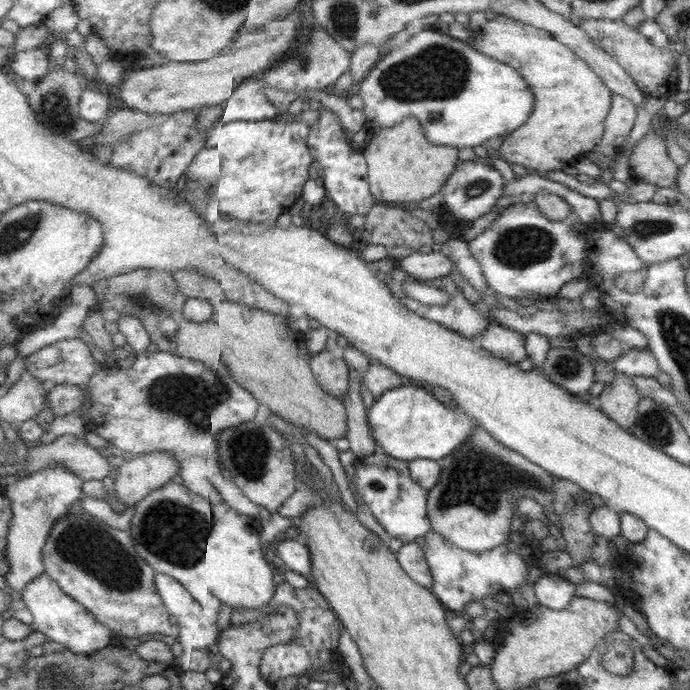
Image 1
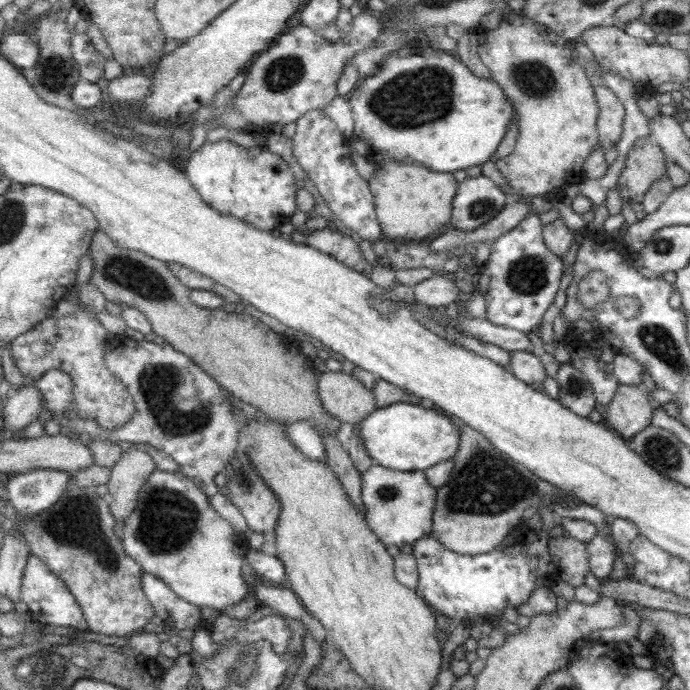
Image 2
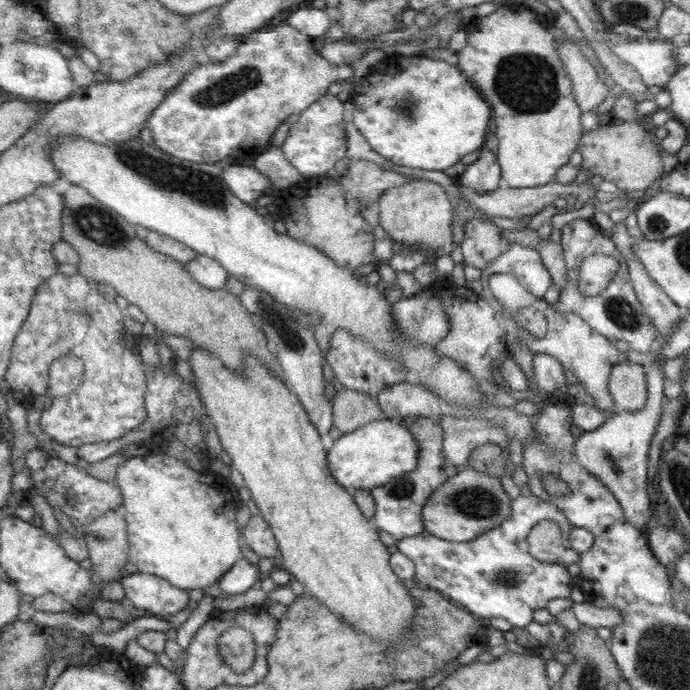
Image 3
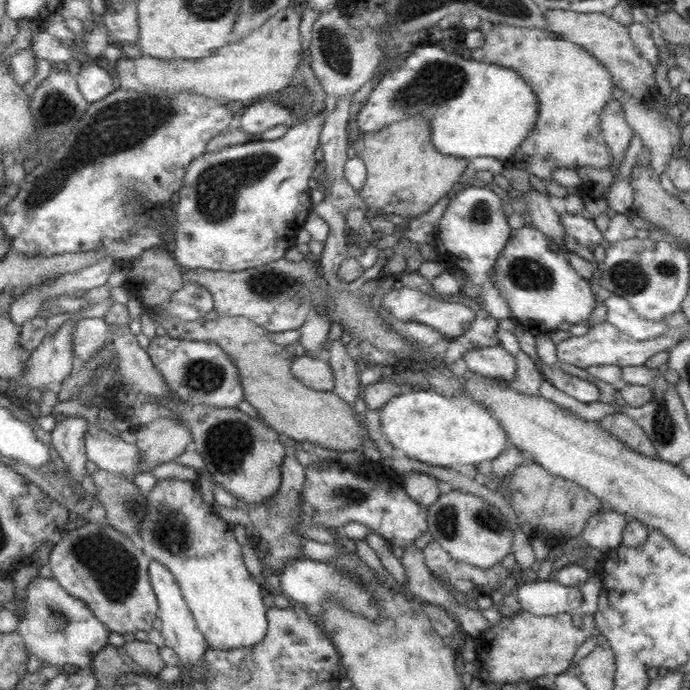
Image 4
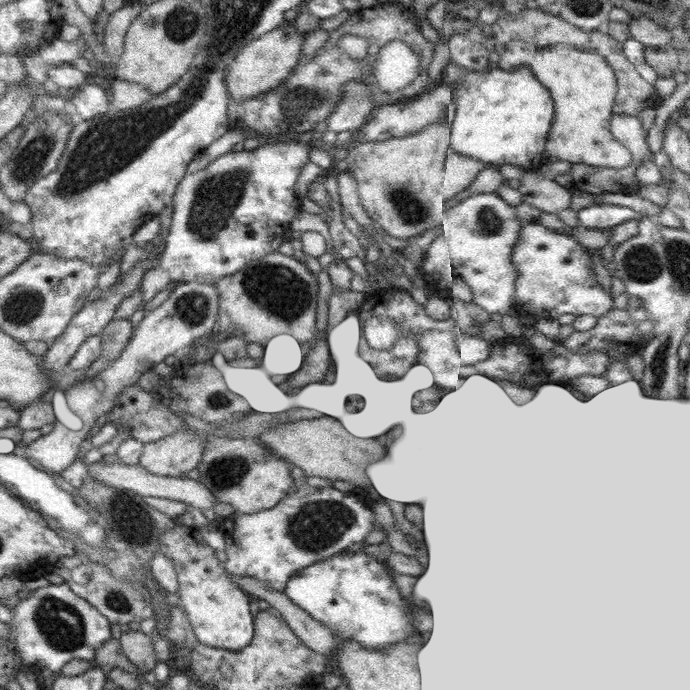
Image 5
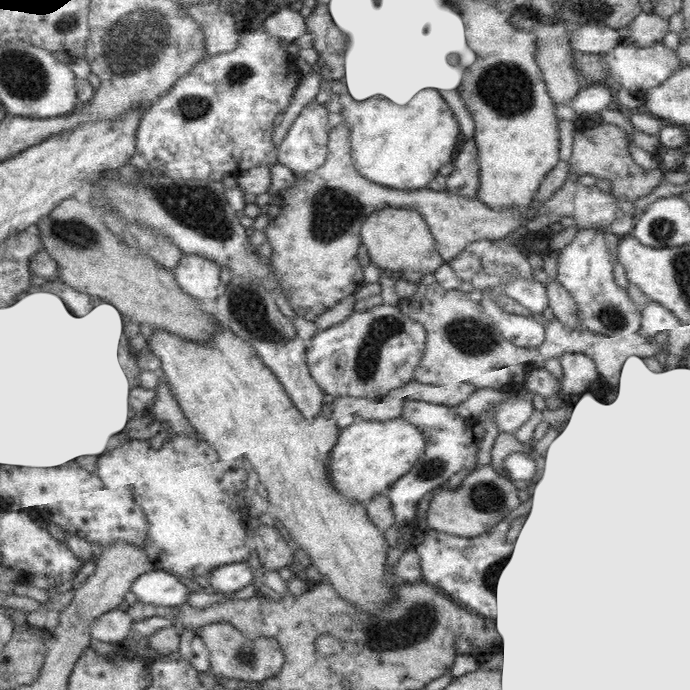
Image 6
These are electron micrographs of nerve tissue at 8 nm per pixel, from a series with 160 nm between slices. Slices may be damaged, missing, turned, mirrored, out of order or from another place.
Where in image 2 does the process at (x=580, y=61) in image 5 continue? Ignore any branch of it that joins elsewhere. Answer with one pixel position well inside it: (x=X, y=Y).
(x=534, y=67)

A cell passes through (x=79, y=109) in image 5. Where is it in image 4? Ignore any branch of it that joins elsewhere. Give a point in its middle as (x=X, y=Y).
(x=95, y=83)

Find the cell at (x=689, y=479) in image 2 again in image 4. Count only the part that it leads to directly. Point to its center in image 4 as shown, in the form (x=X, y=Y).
(x=664, y=421)

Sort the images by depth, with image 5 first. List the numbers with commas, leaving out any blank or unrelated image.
5, 4, 1, 2, 3, 6

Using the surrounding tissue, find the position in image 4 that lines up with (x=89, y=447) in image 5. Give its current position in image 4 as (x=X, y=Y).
(x=100, y=426)

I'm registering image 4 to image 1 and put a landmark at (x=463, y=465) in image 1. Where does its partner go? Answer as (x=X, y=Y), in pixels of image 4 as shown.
(x=471, y=474)

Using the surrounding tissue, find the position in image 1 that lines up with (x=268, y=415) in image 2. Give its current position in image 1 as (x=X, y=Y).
(x=273, y=405)

